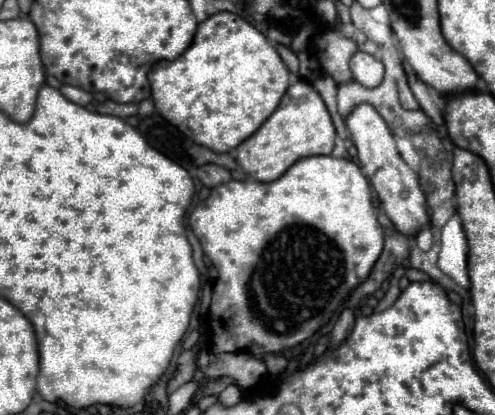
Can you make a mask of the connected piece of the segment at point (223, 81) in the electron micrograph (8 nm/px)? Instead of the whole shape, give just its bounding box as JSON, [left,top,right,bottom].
[148,12,290,152]

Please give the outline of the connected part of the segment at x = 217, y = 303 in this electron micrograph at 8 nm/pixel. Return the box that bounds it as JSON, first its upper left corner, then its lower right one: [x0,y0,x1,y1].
[188,156,384,358]

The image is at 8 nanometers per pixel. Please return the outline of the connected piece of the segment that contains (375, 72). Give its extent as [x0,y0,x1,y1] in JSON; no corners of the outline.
[350,52,384,88]

